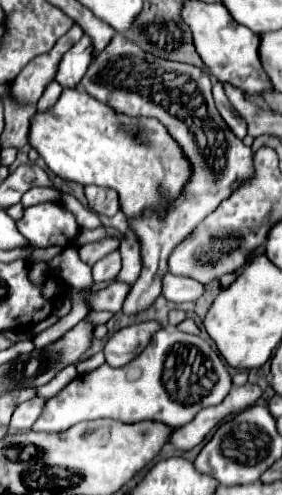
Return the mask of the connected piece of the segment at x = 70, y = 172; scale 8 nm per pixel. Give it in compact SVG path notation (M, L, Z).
M63 89L59 101L45 113L35 113L29 125L29 145L39 153L47 167L61 179L75 181L81 185L109 187L119 193L121 211L127 217L139 217L145 207L163 209L167 199L175 197L177 191L189 179L189 161L181 155L181 149L157 119L129 119L109 111L105 105L97 103L91 95L81 89Z

